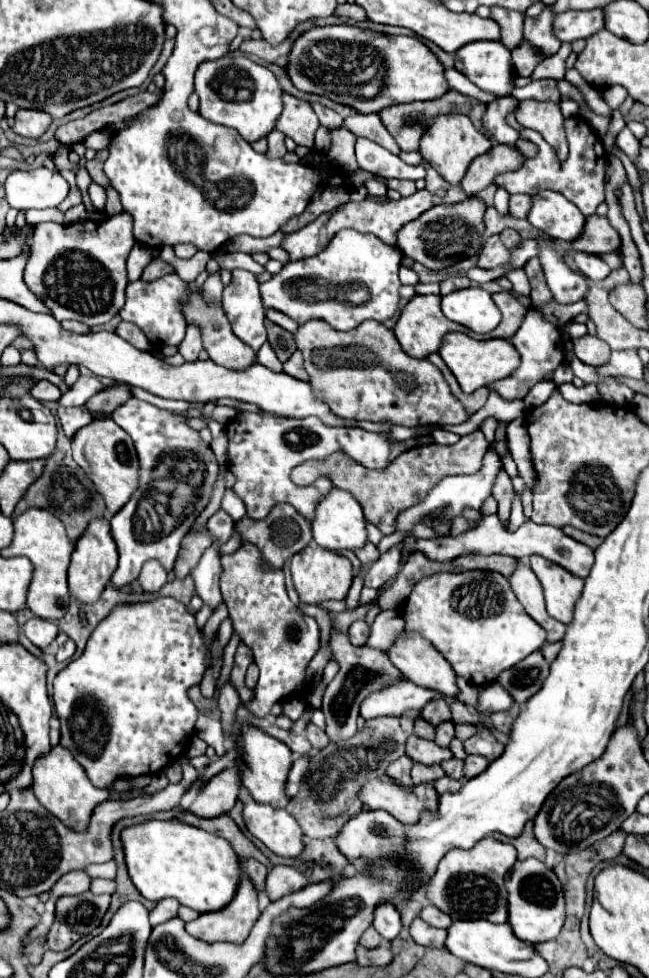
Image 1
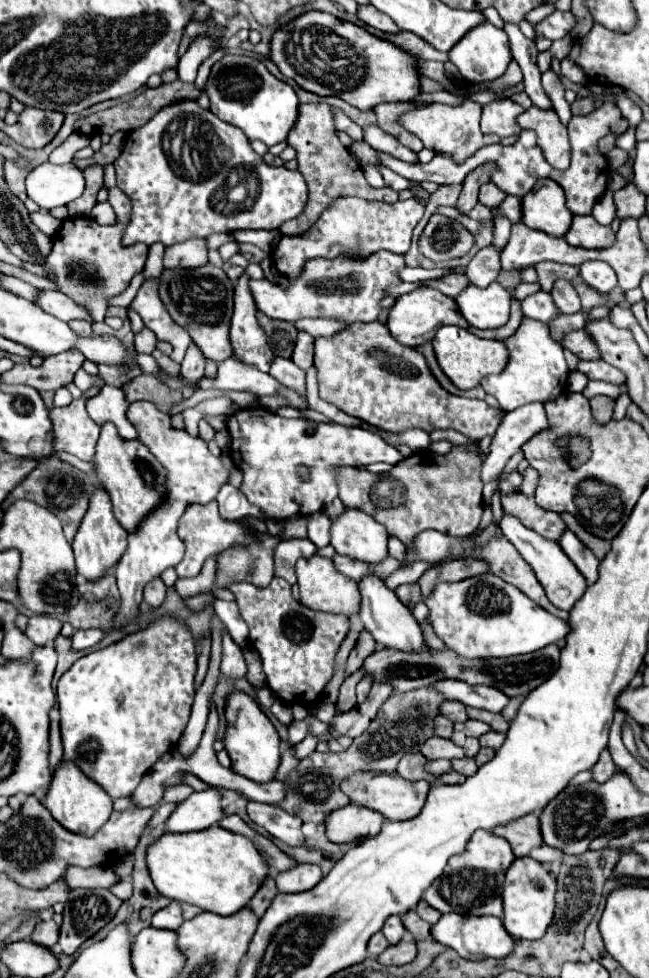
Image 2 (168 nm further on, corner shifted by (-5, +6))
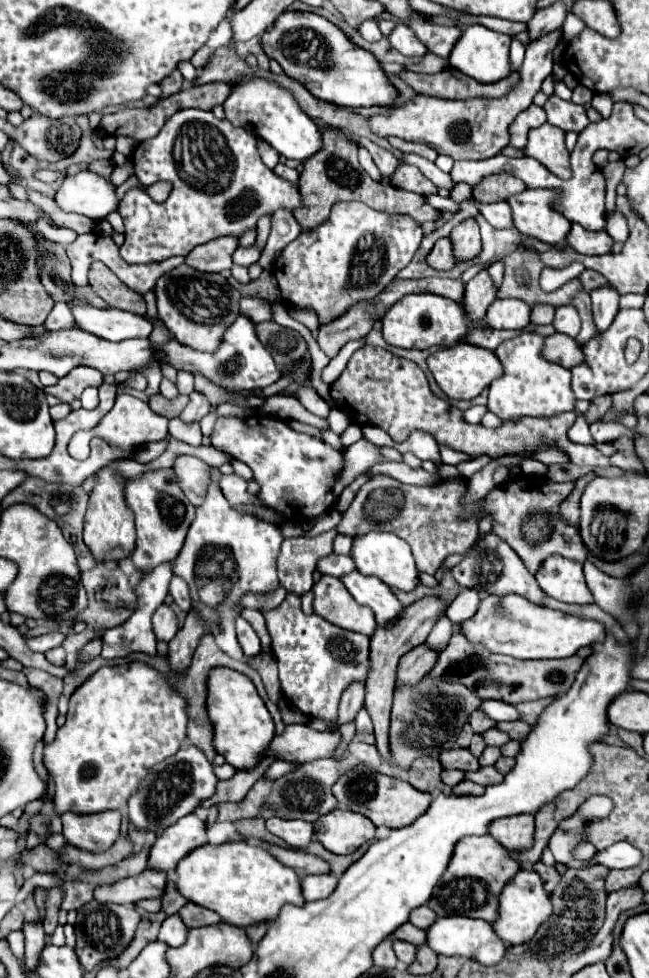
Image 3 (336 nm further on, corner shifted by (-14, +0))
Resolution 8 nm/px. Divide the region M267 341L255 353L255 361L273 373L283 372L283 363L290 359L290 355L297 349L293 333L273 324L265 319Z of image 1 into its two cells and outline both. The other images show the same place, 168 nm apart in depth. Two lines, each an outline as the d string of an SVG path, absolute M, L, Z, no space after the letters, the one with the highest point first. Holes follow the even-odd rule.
M265 319L265 328L267 330L267 341L271 346L280 362L287 362L290 355L297 349L293 333L284 330L284 328L273 324L270 320Z
M268 341L260 347L260 351L255 353L255 361L258 361L261 366L266 366L267 370L273 373L283 372L283 362L278 360Z

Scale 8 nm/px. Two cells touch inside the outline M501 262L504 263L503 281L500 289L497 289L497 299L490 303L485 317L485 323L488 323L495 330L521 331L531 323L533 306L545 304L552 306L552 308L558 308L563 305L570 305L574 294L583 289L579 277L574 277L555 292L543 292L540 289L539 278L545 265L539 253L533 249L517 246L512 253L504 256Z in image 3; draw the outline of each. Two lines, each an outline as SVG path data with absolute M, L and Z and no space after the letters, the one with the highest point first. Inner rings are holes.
M517 246L512 253L504 256L501 262L504 263L504 274L500 289L497 289L497 299L520 299L526 301L531 307L537 306L538 304L545 304L552 306L552 308L558 308L563 305L570 305L574 294L583 289L579 277L574 277L572 280L565 282L563 286L558 288L555 292L543 292L543 290L540 289L539 278L545 265L539 253L533 249L530 250Z
M494 299L490 303L485 323L501 331L521 331L531 323L532 307L520 299Z

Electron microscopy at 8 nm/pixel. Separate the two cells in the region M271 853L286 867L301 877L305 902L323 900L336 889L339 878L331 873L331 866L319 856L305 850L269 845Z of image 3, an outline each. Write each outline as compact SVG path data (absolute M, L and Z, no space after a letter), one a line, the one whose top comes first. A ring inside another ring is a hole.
M269 845L271 853L286 867L292 868L299 877L331 873L331 866L319 856L305 850Z
M332 873L301 877L305 902L319 901L330 896L336 889L338 880Z

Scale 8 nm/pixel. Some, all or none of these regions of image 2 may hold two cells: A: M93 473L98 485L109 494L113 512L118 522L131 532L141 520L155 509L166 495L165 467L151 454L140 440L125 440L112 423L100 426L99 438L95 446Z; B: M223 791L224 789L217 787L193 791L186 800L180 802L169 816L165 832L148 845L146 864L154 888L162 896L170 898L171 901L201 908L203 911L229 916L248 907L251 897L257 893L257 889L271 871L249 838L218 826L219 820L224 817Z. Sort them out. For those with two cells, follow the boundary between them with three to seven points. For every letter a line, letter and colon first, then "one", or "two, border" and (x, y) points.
A: one
B: two, border (217, 824), (213, 823), (203, 830), (165, 831)

